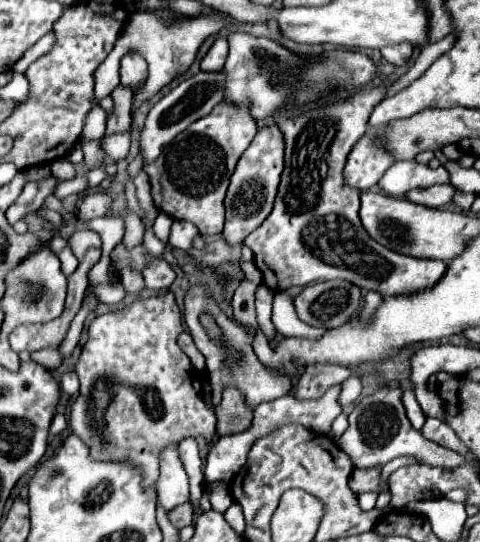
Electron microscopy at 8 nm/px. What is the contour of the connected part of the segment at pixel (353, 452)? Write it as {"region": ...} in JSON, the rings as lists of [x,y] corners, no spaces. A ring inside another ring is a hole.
{"region":[[[383,386],[369,398],[363,398],[353,412],[349,414],[349,428],[339,438],[339,446],[351,456],[357,468],[381,468],[393,458],[413,456],[415,460],[423,458],[421,464],[441,466],[441,468],[457,468],[463,464],[463,458],[449,448],[443,448],[431,440],[427,440],[419,430],[411,428],[411,422],[405,416],[405,408],[401,404],[401,392],[397,388]]]}

